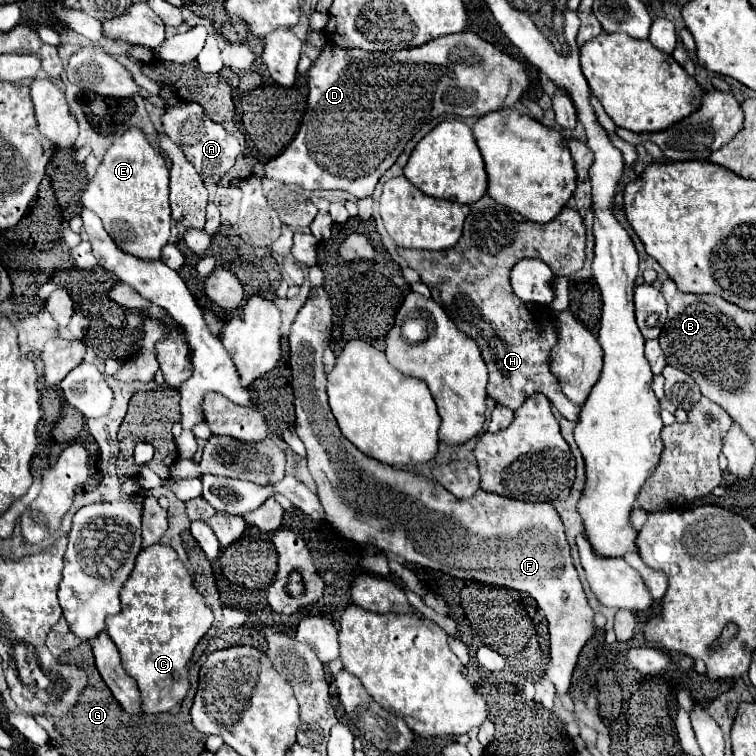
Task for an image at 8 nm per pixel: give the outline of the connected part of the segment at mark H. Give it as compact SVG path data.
M484 195L480 201L470 205L470 215L464 223L462 241L458 241L450 251L412 251L412 249L400 249L400 255L406 259L406 263L420 273L422 283L426 283L432 291L432 299L444 307L448 317L456 323L456 327L466 333L470 339L474 339L482 351L482 357L488 367L488 397L492 397L496 403L518 409L520 403L532 395L532 393L544 393L550 403L570 421L578 419L580 407L566 399L566 395L560 389L558 379L550 373L550 351L556 345L558 333L538 329L536 317L524 303L514 295L510 287L510 271L512 267L526 257L542 259L556 275L570 275L578 269L582 269L584 263L584 241L586 241L586 229L576 209L564 207L560 215L556 215L554 221L548 221L546 225L524 221L518 213L498 209L496 201L490 195Z

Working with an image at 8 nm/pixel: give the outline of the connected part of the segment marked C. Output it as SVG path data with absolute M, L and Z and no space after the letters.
M166 545L142 549L128 581L120 591L122 611L106 619L106 633L120 651L122 667L136 679L142 711L166 713L182 703L188 691L188 661L198 641L212 627L212 611L192 585L176 551Z

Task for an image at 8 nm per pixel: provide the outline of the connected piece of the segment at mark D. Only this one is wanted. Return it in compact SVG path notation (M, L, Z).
M470 31L444 35L428 41L426 45L392 53L366 53L362 49L344 51L328 43L308 71L308 107L300 131L284 153L264 165L264 177L300 185L310 191L342 189L358 199L370 197L384 171L390 169L402 153L406 145L404 129L416 127L418 121L430 121L444 113L480 117L500 109L502 105L514 107L528 87L530 79L522 63Z

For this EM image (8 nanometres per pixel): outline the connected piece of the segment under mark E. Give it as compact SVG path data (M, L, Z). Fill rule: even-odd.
M128 127L108 147L80 203L102 219L104 229L122 251L144 259L160 259L160 249L168 243L172 225L168 181L170 171L164 155L148 143L140 127Z

